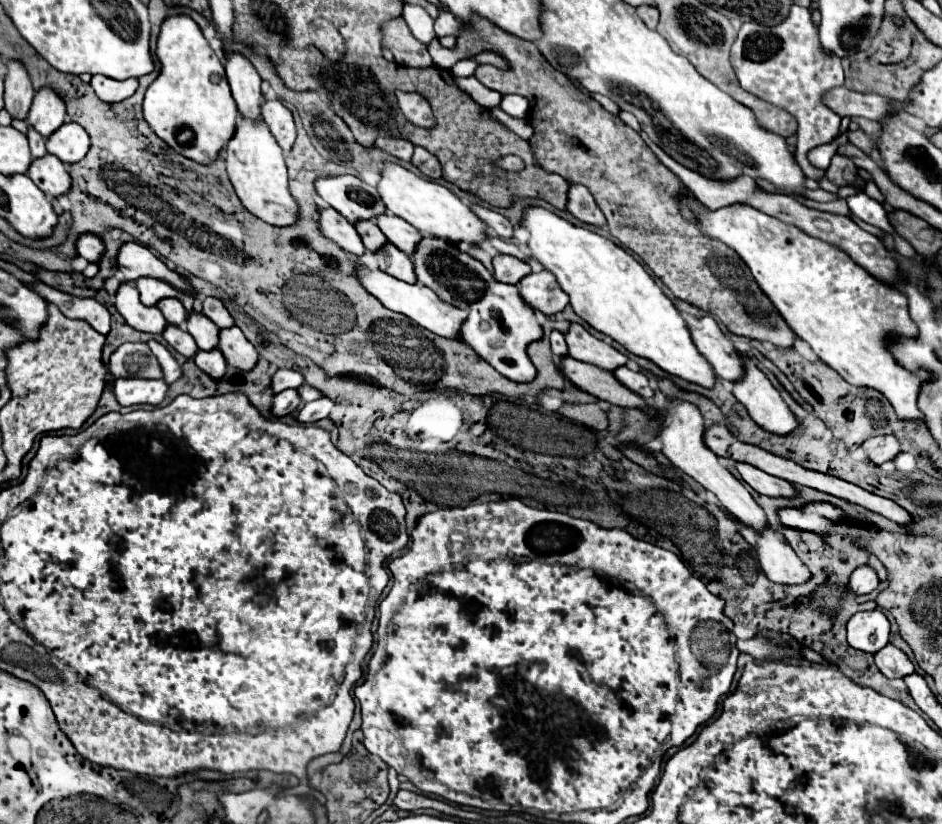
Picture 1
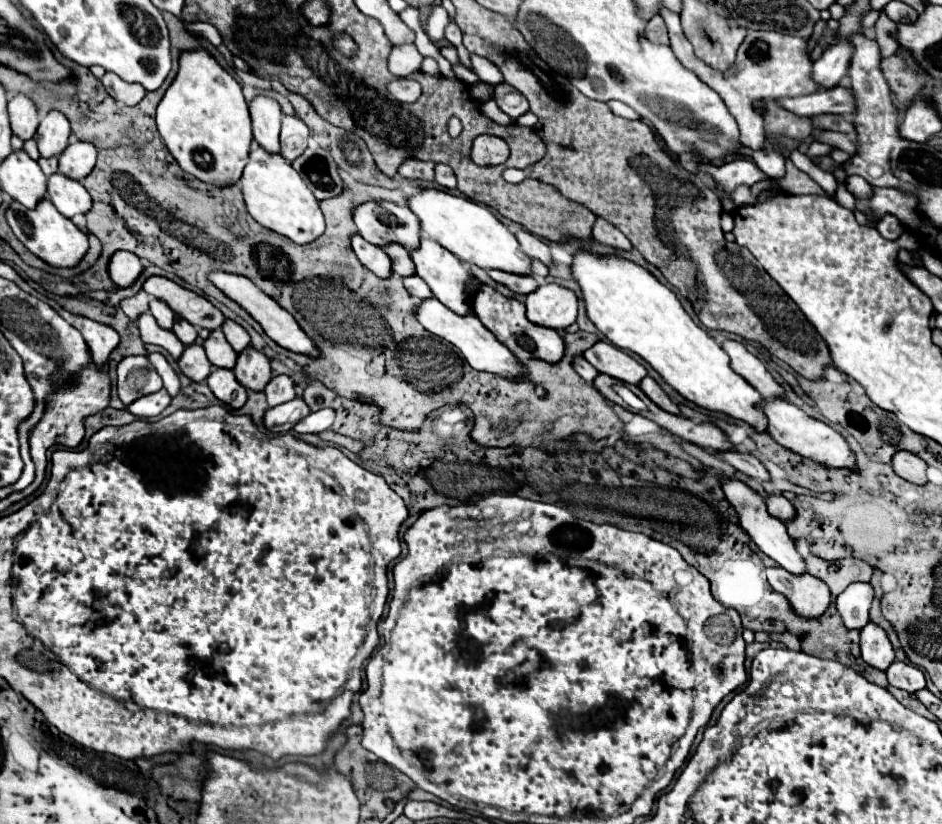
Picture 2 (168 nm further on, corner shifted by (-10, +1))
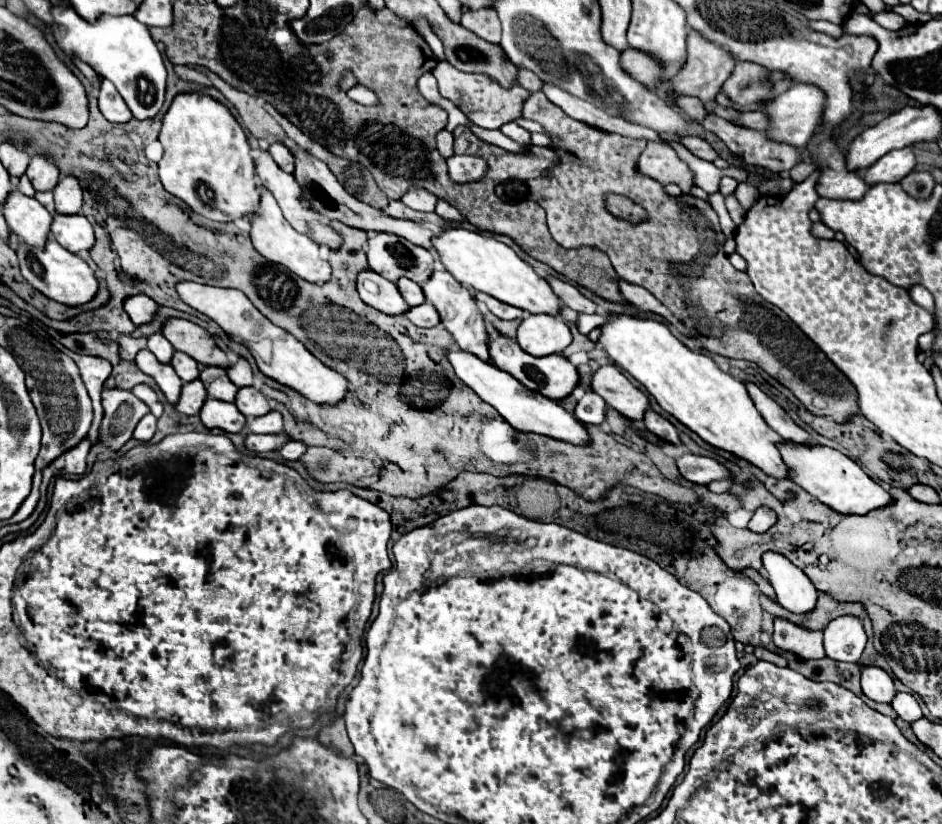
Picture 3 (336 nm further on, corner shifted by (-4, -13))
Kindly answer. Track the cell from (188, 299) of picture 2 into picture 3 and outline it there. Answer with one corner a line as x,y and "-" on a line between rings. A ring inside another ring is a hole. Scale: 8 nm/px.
169,317
161,329
161,333
169,339
169,343
177,349
177,351
183,351
187,355
191,355
197,363
203,363
203,365
219,365
223,369
229,367
229,359
227,355
217,347
215,343
215,337
187,321
187,319
175,319
175,317

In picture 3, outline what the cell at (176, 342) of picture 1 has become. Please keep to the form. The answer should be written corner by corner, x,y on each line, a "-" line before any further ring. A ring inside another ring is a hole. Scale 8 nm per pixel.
195,379
195,381
183,385
181,397
179,397
175,409
181,411
181,413
185,413
185,415
195,415
195,413
199,413
199,409
201,409
201,405
203,405
205,399
207,399
205,387
203,387
201,379

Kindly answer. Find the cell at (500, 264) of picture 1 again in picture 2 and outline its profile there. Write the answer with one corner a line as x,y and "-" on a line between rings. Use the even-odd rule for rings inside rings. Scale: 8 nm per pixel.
489,271
489,277
495,281
495,283
501,283
505,287
509,287
513,293
517,295
529,295
533,293
539,283
535,281
533,275
527,275
527,277
521,277
521,275
513,275
513,273
503,273
503,271

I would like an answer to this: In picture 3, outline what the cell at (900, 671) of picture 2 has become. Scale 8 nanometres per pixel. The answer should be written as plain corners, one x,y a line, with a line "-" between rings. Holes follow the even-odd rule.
897,691
893,701
891,701
893,709
897,711
897,715
909,723
913,723
913,719
919,719
923,713
921,713
921,707
917,703
917,699
911,695
911,693
903,693
903,691

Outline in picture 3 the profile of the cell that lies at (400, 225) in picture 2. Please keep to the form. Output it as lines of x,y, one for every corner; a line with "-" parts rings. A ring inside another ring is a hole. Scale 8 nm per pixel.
369,233
369,267
385,279
399,277
423,283
433,271
433,253
393,233

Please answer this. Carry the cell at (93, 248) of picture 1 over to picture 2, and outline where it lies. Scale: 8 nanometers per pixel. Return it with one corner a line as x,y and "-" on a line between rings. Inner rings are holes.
117,251
109,263
109,275
121,289
131,287
139,279
143,269
145,267
141,265
139,257
127,251

